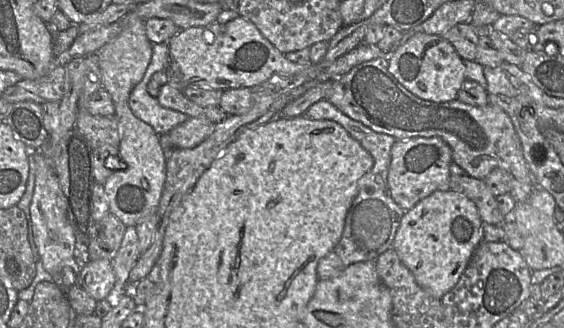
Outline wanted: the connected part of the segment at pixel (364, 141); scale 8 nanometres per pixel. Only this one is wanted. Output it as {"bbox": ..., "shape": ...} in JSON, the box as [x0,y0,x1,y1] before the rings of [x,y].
{"bbox":[305,99,406,267],"shape":[[[327,99],[314,103],[307,110],[305,116],[313,120],[332,120],[340,124],[374,160],[372,169],[359,180],[358,193],[348,210],[343,233],[334,252],[340,257],[344,267],[358,262],[376,261],[382,253],[393,247],[396,232],[406,212],[393,200],[388,186],[391,149],[397,139],[387,134],[375,132],[362,123],[351,119]]]}

